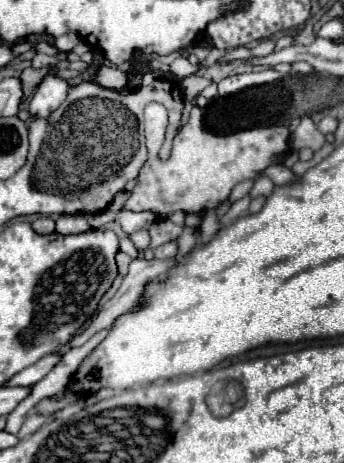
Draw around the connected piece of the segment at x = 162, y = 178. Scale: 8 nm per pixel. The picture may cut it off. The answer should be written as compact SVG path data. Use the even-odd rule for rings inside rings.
M194 106L186 126L174 138L172 156L168 160L152 160L152 156L148 156L122 210L154 212L158 218L166 218L174 212L202 214L204 210L208 212L218 208L230 198L230 190L238 182L256 180L268 166L276 164L280 156L288 152L288 138L288 124L262 126L240 130L228 136L216 136L204 128L202 110Z

